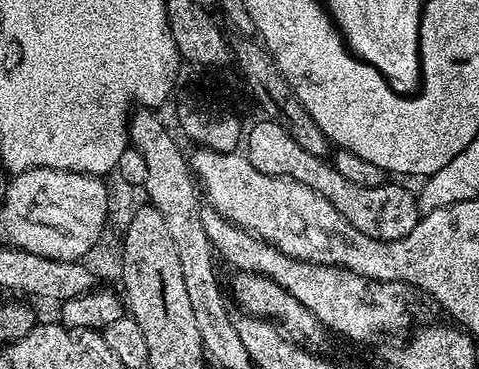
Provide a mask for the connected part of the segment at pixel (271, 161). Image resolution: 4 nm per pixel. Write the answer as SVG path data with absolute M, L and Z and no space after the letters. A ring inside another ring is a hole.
M262 118L253 128L248 128L243 139L243 154L249 159L255 169L264 175L292 176L293 163L301 163L295 171L296 178L301 182L315 181L318 190L327 197L359 233L367 233L367 237L375 237L383 241L395 241L407 237L417 224L419 208L417 206L417 195L409 192L407 188L400 187L397 181L387 181L378 187L367 185L355 185L355 181L347 181L333 168L332 162L317 156L315 153L307 153L300 145L275 121Z

